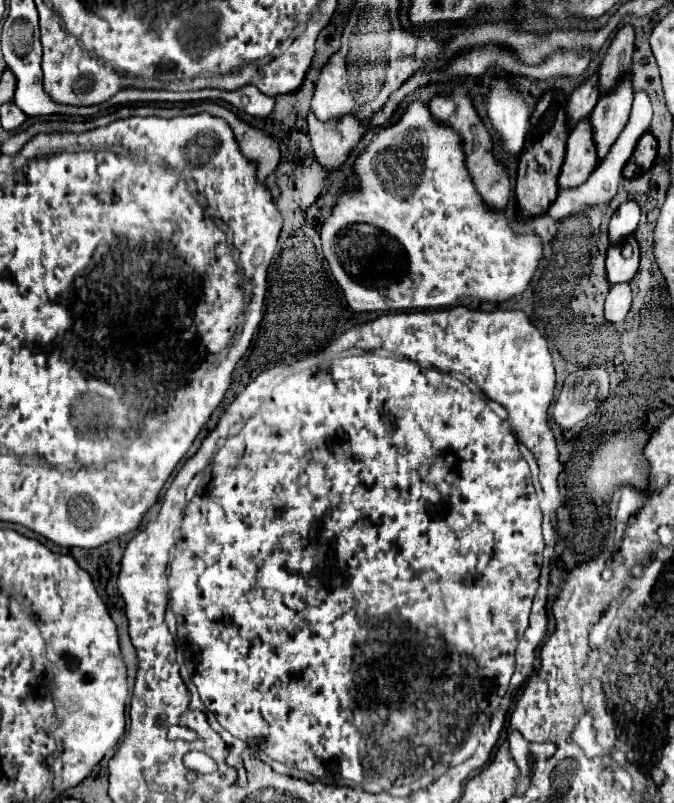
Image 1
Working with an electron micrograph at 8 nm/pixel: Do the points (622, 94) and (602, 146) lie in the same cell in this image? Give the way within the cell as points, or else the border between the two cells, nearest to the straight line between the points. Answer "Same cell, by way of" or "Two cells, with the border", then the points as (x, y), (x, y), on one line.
Same cell, by way of (616, 120)

